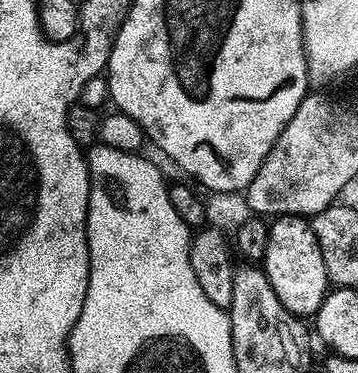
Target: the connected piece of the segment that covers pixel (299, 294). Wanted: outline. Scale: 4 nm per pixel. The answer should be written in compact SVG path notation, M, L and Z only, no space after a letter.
M278 217L269 225L263 272L279 295L279 303L302 319L316 315L331 285L313 226L303 217Z

